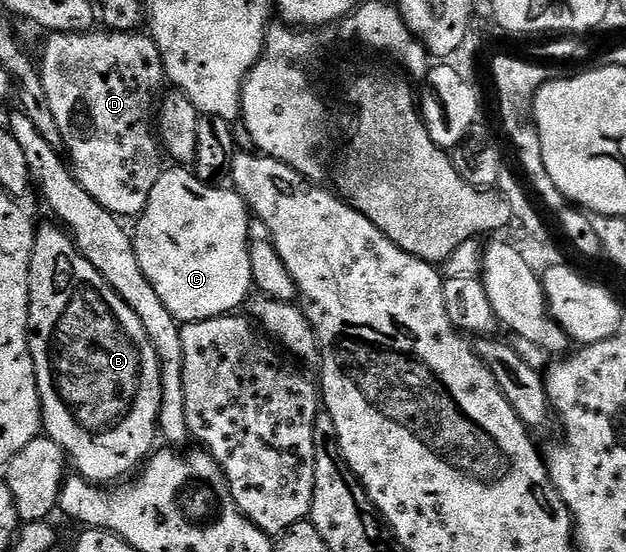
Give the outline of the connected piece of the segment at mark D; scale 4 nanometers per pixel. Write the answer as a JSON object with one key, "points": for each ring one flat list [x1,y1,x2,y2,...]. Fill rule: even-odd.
{"points":[[98,32,50,33,47,36,42,61,40,57,44,95,48,95,69,164,84,191,115,217,134,219,145,211,152,187,156,187,164,171,164,150,156,132,156,102,164,86,162,56,154,38,145,32]]}

